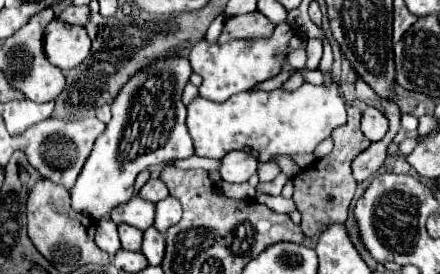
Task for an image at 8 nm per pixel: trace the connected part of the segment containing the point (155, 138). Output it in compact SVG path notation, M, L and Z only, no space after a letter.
M165 58L155 62L153 66L141 70L139 74L135 74L123 88L121 94L115 98L115 102L111 104L111 112L113 118L107 124L107 130L101 134L101 138L97 138L77 182L73 184L73 188L69 190L69 198L71 198L71 208L87 218L93 216L93 220L101 220L107 218L113 208L129 202L135 196L135 178L141 170L147 170L153 164L159 162L171 162L171 160L181 160L181 158L189 158L195 154L193 148L193 140L189 136L187 124L185 124L185 104L181 102L181 94L185 84L189 82L191 76L191 66L187 58Z

